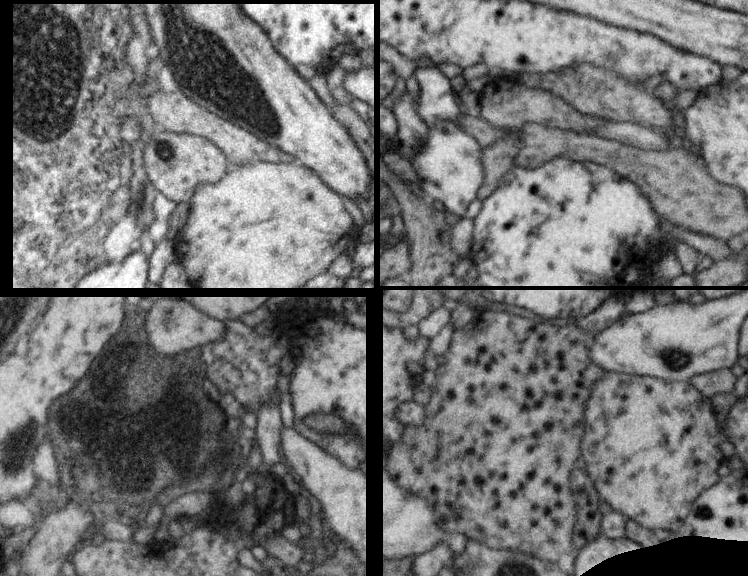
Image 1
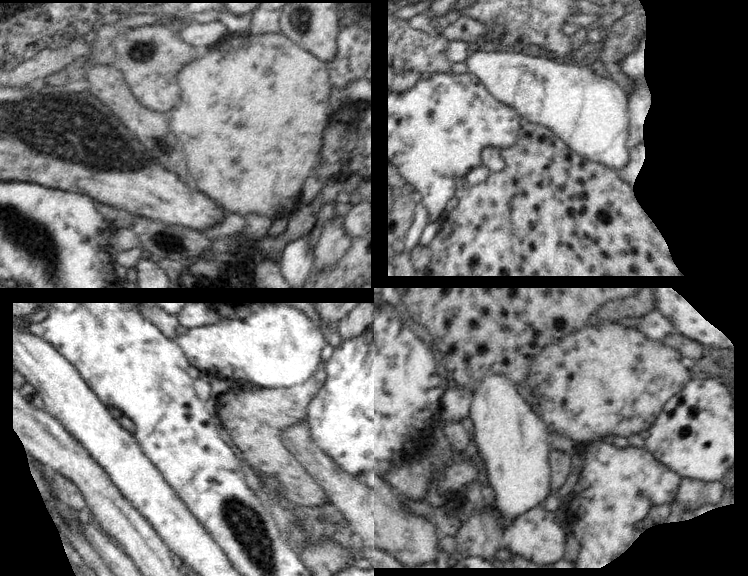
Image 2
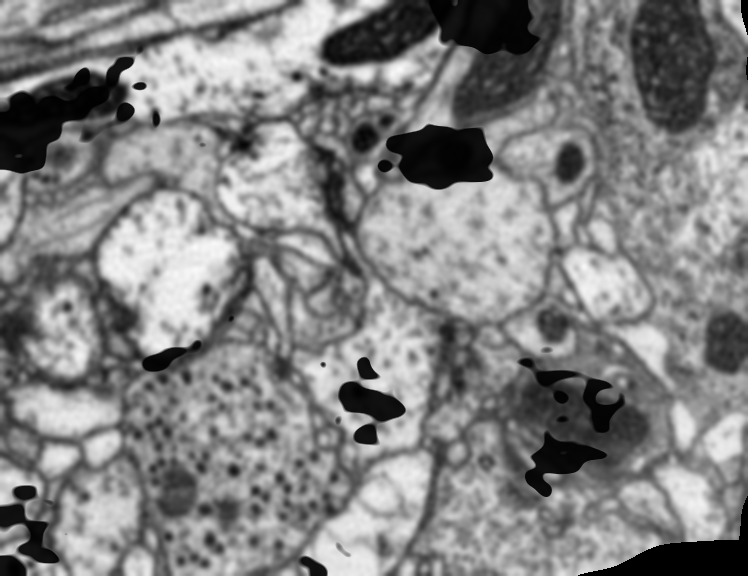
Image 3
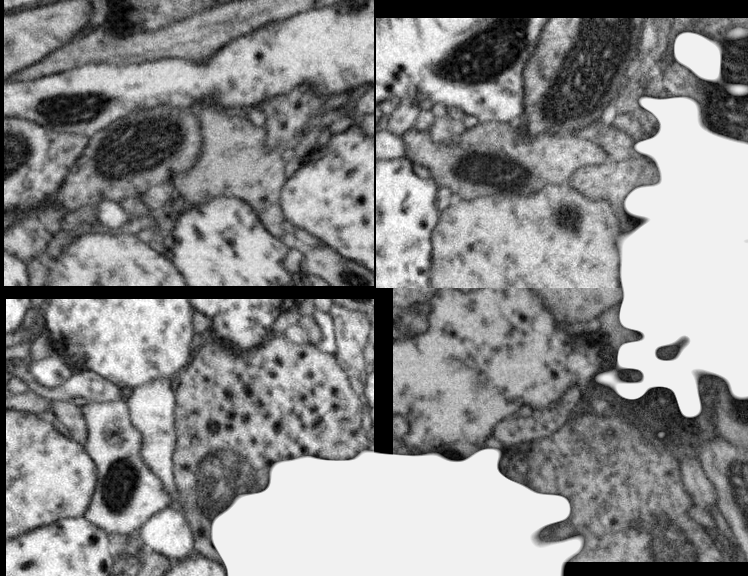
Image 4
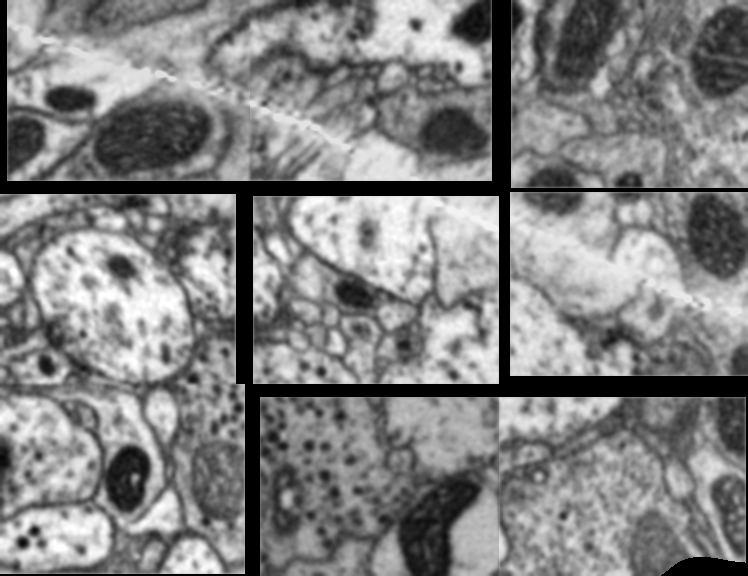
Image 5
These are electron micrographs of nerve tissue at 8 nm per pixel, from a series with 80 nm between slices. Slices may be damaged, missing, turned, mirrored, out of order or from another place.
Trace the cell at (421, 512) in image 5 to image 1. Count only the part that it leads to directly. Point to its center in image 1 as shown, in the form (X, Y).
(399, 525)

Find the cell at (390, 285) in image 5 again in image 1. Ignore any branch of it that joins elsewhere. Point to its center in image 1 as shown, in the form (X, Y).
(448, 162)

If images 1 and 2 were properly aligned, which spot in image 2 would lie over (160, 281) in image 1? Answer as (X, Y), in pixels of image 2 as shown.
(267, 11)

